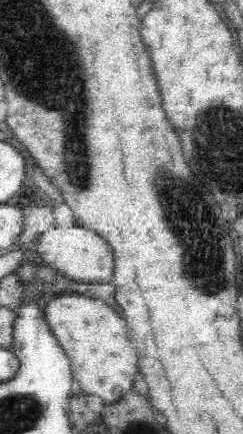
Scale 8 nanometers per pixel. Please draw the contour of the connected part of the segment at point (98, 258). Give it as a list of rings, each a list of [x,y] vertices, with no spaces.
[[[53,227],[34,240],[34,252],[42,264],[64,274],[72,282],[101,285],[110,282],[114,270],[114,254],[112,248],[93,230],[68,228],[62,230]]]

